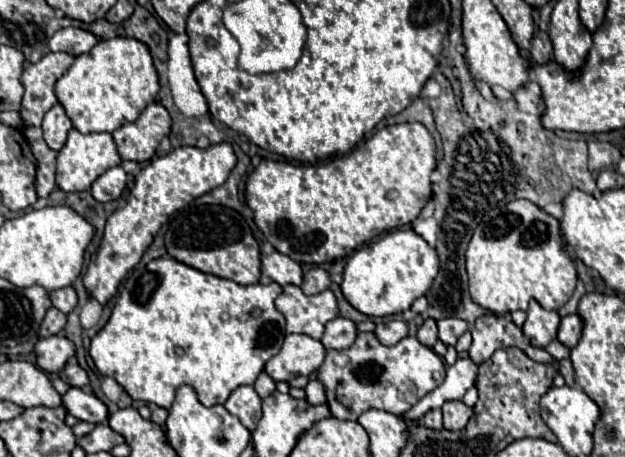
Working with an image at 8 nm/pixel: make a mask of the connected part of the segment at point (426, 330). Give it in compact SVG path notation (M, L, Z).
M431 318L425 320L425 322L421 324L419 332L417 332L417 338L419 338L419 342L425 344L427 348L433 348L435 342L437 342L437 324L435 324L435 320L431 320Z

